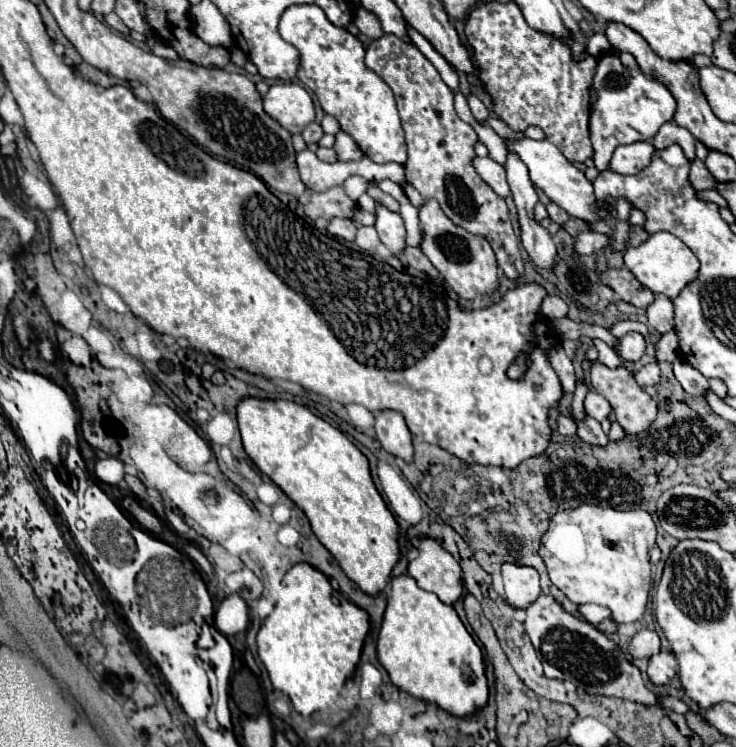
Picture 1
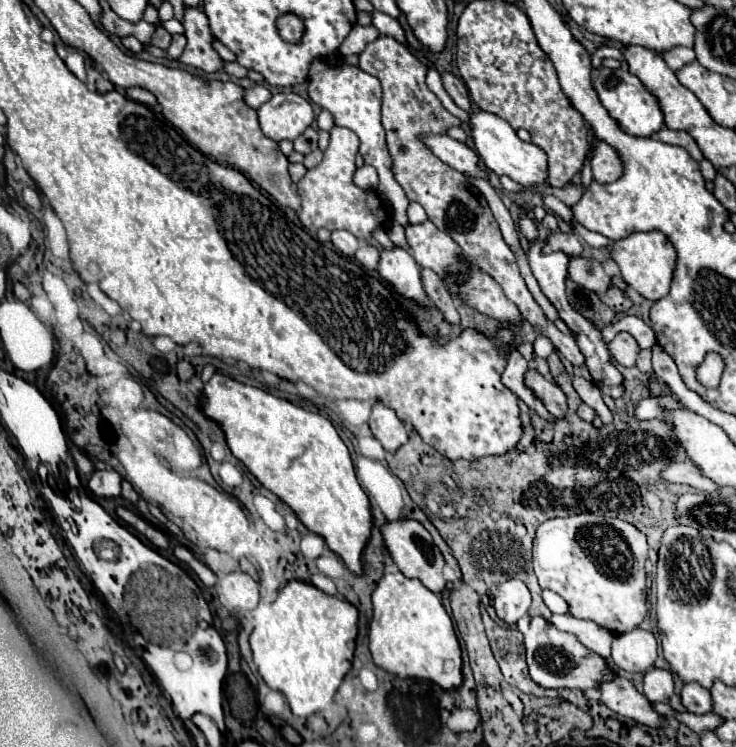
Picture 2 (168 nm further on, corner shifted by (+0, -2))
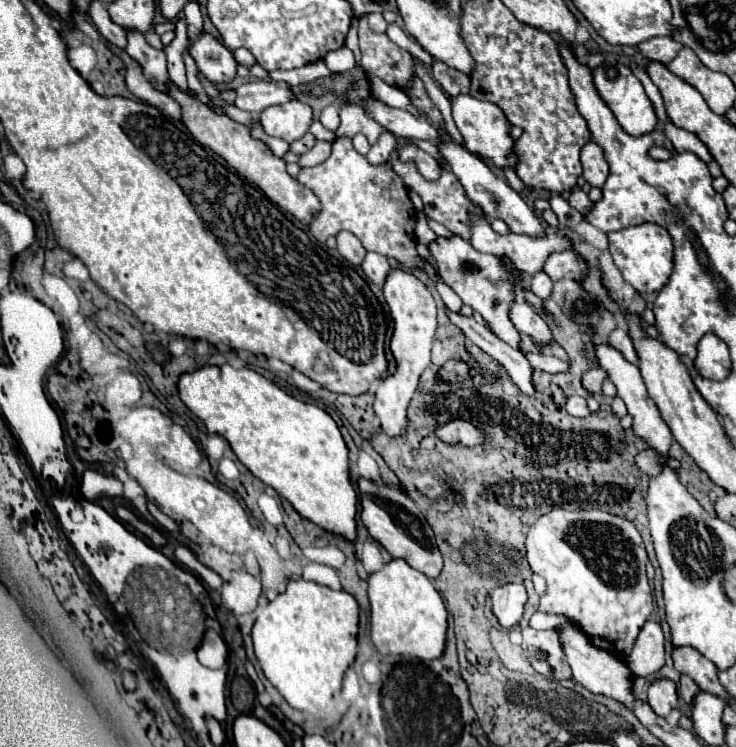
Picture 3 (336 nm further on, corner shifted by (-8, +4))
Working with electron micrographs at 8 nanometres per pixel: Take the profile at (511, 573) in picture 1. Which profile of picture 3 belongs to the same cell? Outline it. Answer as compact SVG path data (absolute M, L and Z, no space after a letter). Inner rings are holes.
M518 583L502 585L490 593L490 599L492 599L492 611L504 629L518 625L518 621L522 619L524 603L528 599L524 585Z

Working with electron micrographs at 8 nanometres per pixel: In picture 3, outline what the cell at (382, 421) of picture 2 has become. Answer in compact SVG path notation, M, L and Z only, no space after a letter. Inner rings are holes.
M402 267L390 271L386 283L384 283L384 299L390 311L390 317L394 321L394 331L390 337L390 351L396 361L396 373L384 377L376 389L374 397L374 411L380 419L380 427L388 435L402 435L406 431L406 409L408 403L418 387L420 373L430 363L430 347L434 341L436 331L436 305L428 289L420 279L414 277L414 273L404 271Z

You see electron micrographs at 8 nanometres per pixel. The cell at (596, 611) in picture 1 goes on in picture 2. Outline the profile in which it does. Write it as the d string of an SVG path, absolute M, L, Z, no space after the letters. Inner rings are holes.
M542 591L542 599L544 599L544 603L548 605L548 609L552 611L552 613L558 613L558 615L570 615L570 607L568 607L568 603L560 597L560 595L556 595L556 593L552 593L552 591Z

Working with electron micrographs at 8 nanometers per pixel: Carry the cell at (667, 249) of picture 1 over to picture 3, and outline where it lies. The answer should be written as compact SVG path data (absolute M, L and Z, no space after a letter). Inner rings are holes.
M640 223L608 233L608 249L614 265L622 273L624 281L630 283L638 293L660 291L672 273L672 239L662 225Z

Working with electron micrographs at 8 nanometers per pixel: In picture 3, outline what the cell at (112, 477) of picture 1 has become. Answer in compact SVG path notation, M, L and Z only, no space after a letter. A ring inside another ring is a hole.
M86 469L82 473L80 491L88 501L94 501L100 495L120 497L122 495L122 483L112 475L102 475L102 473L94 471L94 469Z

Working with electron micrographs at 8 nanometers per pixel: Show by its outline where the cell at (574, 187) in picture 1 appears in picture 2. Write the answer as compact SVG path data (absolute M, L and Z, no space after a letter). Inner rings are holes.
M472 111L470 135L474 139L476 153L492 173L508 175L524 187L548 185L548 155L544 153L544 149L540 149L534 143L522 141L504 119L486 111Z

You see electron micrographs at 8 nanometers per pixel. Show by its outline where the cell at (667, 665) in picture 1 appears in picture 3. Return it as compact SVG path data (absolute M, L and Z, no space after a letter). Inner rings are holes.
M658 679L648 689L648 705L658 717L666 717L672 709L678 707L676 685L670 679Z

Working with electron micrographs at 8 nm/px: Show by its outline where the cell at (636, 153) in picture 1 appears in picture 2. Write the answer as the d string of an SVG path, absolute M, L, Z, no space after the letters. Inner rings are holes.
M606 141L596 143L596 155L592 159L592 173L594 173L594 179L600 183L612 183L620 179L624 173L624 161L620 153Z

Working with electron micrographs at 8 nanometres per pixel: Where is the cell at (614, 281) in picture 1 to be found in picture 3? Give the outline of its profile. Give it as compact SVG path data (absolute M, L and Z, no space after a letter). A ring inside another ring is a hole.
M560 251L560 253L550 253L542 271L552 281L558 281L558 279L574 279L576 281L576 279L580 279L580 275L584 275L586 265L574 251Z

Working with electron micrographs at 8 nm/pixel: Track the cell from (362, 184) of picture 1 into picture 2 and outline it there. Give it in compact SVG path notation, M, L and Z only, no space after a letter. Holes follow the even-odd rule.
M364 165L354 173L354 183L356 187L364 189L364 191L376 191L378 189L378 177L376 177L376 169L372 169L372 165Z

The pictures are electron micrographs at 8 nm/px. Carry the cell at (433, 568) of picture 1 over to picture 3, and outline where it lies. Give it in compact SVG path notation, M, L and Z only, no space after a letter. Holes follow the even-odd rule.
M360 477L356 481L356 489L358 489L358 501L362 505L360 519L362 519L364 527L368 529L370 537L374 541L378 541L392 557L404 559L410 567L414 567L416 571L424 573L430 579L438 577L442 571L442 555L436 547L434 535L428 535L432 529L428 527L428 523L426 523L424 515L420 513L420 509L416 507L416 503L400 487L370 481L364 477Z

